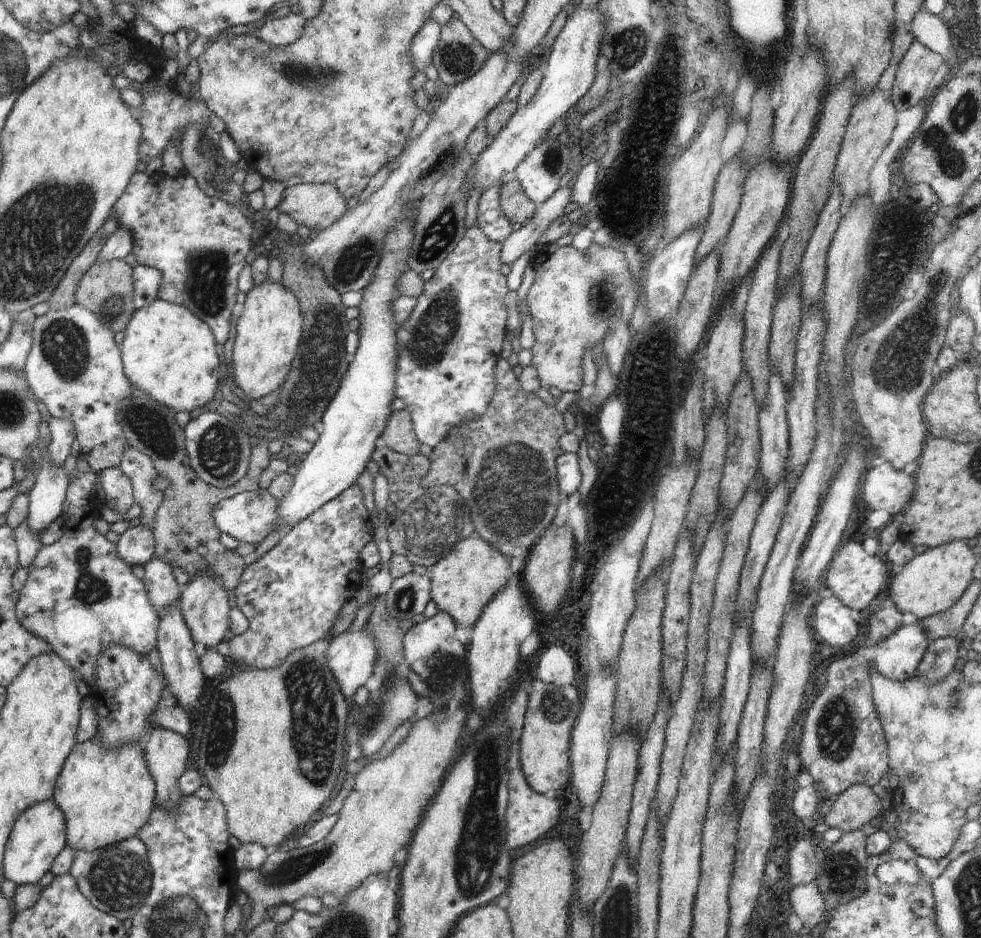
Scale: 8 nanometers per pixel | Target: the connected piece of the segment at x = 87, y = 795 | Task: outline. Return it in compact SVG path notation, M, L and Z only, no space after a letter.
M94 736L83 743L76 743L65 760L57 778L52 800L62 810L66 821L66 847L74 852L94 852L136 837L146 824L154 808L155 782L147 767L142 744L123 745L120 749L105 749Z

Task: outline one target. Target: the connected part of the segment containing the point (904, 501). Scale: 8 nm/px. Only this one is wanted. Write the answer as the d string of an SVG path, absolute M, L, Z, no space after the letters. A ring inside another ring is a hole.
M888 461L873 467L860 485L860 494L870 510L882 509L891 516L902 513L916 490L914 475L896 470Z

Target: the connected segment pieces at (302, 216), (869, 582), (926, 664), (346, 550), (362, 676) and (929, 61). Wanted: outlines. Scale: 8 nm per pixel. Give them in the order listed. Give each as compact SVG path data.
M300 183L286 187L277 207L299 225L324 231L347 212L346 200L330 183Z
M844 542L835 551L834 558L830 561L824 574L826 575L826 586L832 590L833 595L852 610L866 610L870 602L882 591L888 590L890 577L889 564L882 554L871 555L866 552L863 544L858 542Z
M944 637L930 641L922 660L917 666L917 675L927 682L935 683L945 679L948 673L961 662L958 656L960 639Z
M354 483L338 497L298 521L272 549L246 566L238 586L233 590L236 606L249 622L249 627L242 634L228 639L230 655L236 662L261 671L275 669L296 649L320 639L330 639L330 630L344 602L354 598L365 583L365 567L358 554L372 540L373 525L362 499L362 490Z
M367 624L357 632L348 630L330 639L326 666L345 699L353 700L356 690L376 671L376 664L377 646Z
M914 40L897 66L891 90L897 111L905 111L926 98L930 92L930 82L942 62L943 56Z

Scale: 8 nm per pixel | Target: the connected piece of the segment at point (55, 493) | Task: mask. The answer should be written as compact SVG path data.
M38 444L41 449L41 466L36 482L30 492L27 523L32 533L47 530L50 524L63 514L69 478L64 467L55 467L47 457L47 447Z

